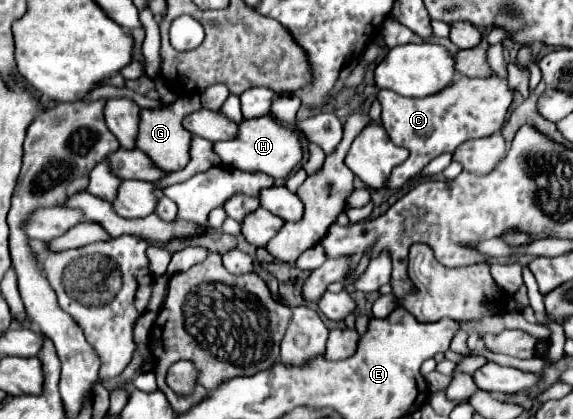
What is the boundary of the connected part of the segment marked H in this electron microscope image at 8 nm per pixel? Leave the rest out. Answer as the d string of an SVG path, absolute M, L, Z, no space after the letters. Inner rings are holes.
M259 116L251 120L243 120L239 124L239 136L235 140L213 144L215 154L219 156L221 164L239 168L239 170L259 170L273 178L285 178L301 160L301 142L295 130L275 124L269 116Z

